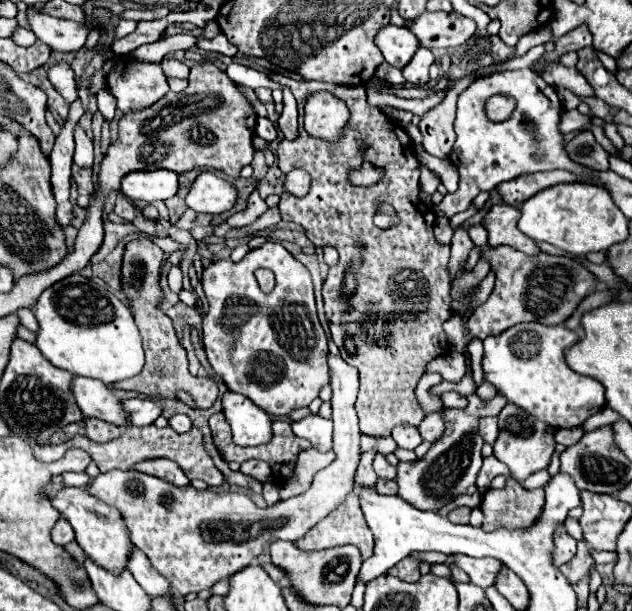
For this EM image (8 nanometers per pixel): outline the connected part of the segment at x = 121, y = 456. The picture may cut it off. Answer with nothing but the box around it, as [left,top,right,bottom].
[33,424,225,488]

